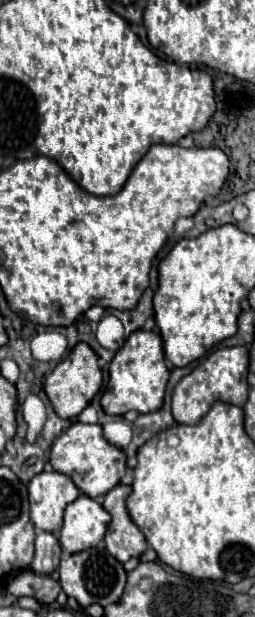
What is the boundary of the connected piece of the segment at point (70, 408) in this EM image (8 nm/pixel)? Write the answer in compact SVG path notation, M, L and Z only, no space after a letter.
M77 343L69 351L69 355L53 369L53 373L45 379L43 389L49 397L55 413L61 419L71 419L71 417L77 417L87 407L87 403L95 397L95 393L101 389L101 381L103 381L103 375L101 375L101 369L97 367L95 351L91 351L91 347L87 343Z

